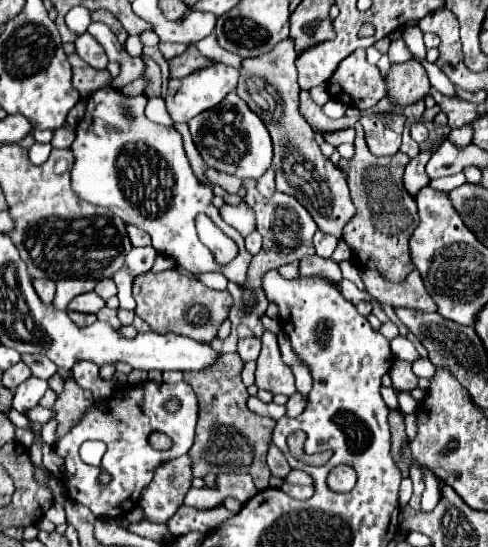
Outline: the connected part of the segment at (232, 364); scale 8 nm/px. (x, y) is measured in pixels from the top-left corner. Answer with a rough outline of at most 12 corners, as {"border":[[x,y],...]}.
{"border":[[243,360],[185,372],[199,400],[193,476],[269,488],[275,420],[247,408]]}

